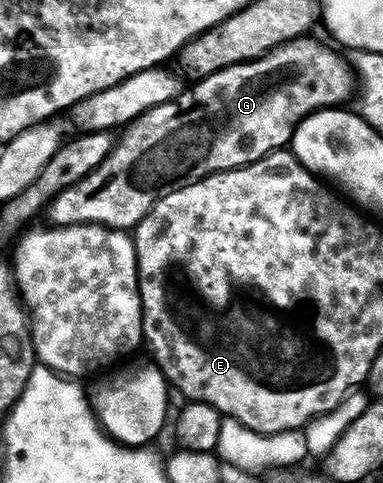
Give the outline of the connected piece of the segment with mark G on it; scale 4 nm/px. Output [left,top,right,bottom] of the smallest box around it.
[50,37,358,232]

